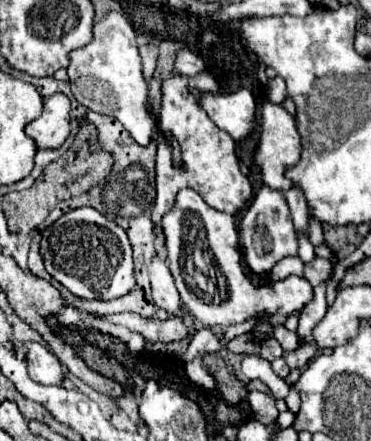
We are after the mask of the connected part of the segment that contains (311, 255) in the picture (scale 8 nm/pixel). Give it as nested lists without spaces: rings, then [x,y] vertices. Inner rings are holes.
[[[299,235],[299,259],[303,263],[309,263],[315,259],[315,247],[311,245],[311,241],[303,235]]]

